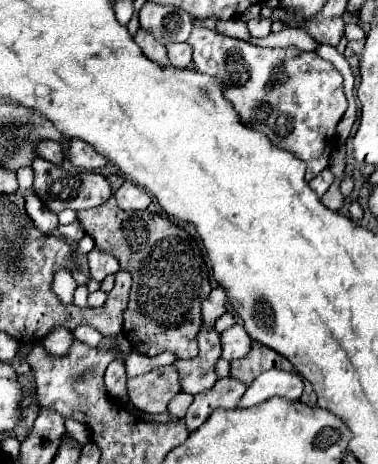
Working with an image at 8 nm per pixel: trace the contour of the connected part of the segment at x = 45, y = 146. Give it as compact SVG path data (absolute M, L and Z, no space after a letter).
M40 141L38 143L38 155L52 161L54 165L60 165L64 159L64 153L62 153L62 147L58 141Z

